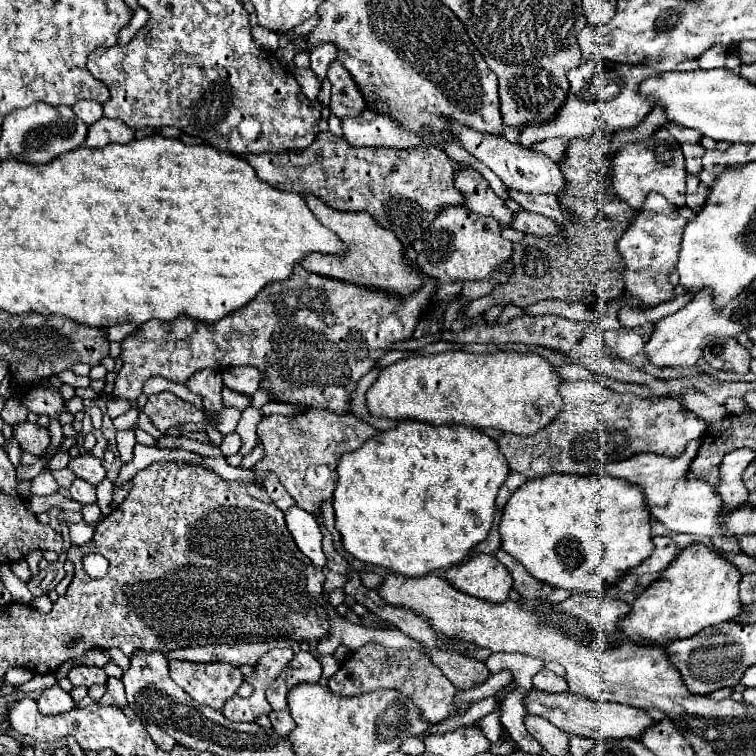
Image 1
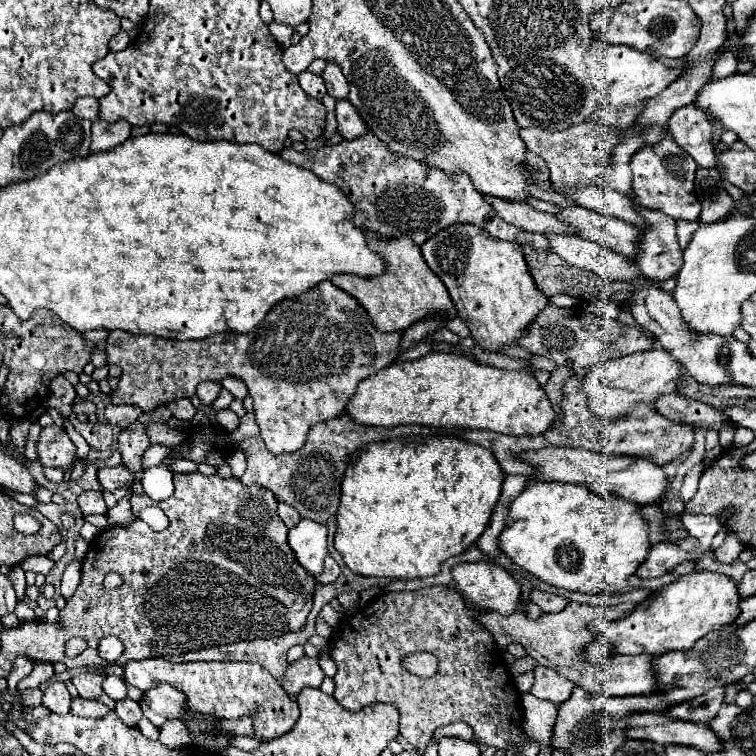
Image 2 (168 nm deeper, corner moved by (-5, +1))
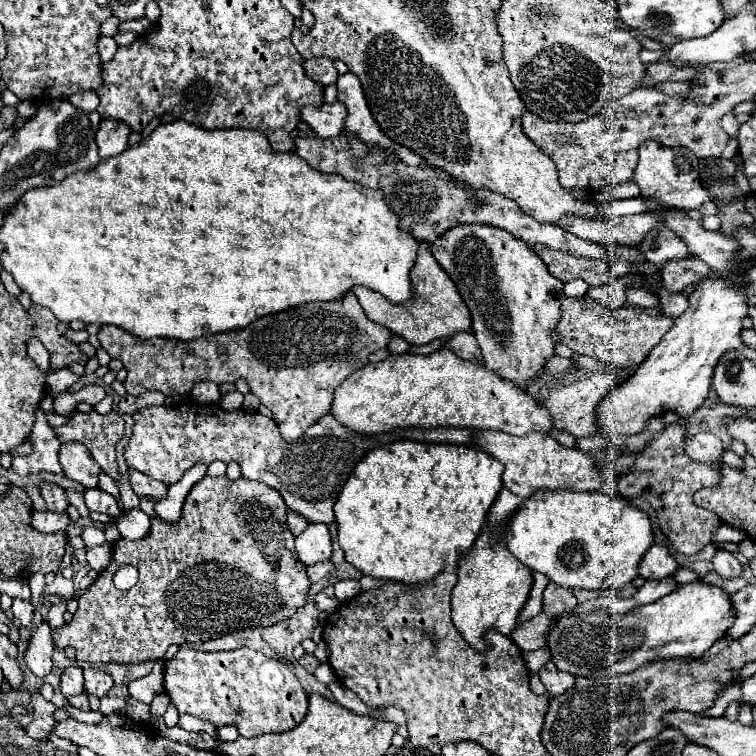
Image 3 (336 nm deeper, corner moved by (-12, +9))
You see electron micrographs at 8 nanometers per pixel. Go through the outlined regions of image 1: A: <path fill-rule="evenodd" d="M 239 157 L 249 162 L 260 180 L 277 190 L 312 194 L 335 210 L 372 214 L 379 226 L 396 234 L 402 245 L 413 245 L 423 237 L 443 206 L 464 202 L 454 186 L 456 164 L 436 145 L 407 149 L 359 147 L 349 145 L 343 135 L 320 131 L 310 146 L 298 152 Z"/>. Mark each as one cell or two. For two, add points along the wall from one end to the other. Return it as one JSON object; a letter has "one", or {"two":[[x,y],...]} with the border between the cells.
{"A":"one"}

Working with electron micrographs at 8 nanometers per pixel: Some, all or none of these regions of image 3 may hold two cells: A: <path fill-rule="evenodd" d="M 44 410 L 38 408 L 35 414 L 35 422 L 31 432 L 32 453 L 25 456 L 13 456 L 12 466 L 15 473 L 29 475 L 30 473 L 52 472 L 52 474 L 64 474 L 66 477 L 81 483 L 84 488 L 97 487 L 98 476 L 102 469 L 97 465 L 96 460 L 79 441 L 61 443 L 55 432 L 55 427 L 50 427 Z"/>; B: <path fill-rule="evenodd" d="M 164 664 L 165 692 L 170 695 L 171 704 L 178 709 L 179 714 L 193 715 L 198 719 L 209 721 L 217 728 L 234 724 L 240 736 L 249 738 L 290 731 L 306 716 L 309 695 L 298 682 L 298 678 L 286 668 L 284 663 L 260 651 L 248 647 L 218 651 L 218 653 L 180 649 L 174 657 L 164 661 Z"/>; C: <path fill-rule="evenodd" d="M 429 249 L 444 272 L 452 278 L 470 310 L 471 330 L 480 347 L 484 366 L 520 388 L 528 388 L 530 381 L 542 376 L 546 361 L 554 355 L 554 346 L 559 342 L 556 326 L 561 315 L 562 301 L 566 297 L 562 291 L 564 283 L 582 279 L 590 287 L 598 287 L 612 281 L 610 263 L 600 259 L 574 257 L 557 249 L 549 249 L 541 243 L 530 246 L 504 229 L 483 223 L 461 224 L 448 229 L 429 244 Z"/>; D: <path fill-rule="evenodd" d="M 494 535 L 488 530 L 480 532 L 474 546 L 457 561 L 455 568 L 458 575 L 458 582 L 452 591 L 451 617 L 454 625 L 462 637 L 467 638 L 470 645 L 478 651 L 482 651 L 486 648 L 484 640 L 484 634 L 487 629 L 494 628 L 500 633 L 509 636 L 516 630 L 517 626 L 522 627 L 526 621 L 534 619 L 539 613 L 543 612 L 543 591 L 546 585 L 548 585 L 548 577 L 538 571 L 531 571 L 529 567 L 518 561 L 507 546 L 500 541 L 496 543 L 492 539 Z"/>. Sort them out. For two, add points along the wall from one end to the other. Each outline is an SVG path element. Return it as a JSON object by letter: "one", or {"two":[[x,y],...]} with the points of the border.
{"A":{"two":[[61,443],[57,450],[57,457],[63,473]]},"B":"one","C":{"two":[[533,246],[534,252],[563,283]]},"D":{"two":[[531,571],[532,584],[527,598],[519,610],[516,620],[517,625]]}}

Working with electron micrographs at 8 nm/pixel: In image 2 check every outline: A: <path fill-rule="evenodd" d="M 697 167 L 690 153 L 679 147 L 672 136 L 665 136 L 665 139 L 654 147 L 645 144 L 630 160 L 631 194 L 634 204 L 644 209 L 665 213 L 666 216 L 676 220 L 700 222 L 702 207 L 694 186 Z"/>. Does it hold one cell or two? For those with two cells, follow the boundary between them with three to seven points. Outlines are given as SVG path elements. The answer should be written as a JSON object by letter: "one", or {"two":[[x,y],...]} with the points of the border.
{"A":"one"}

